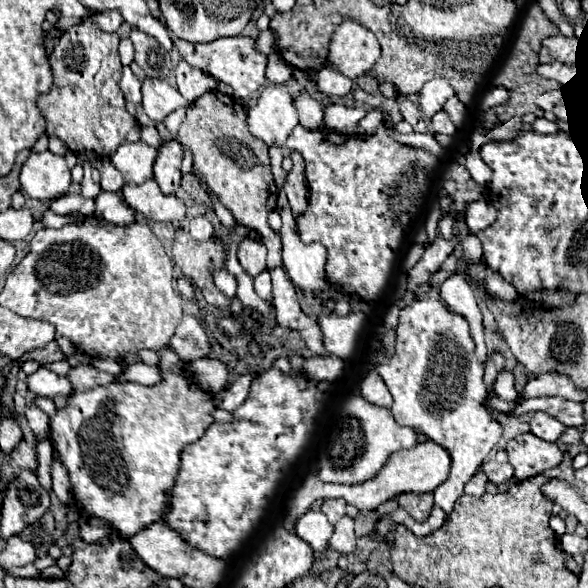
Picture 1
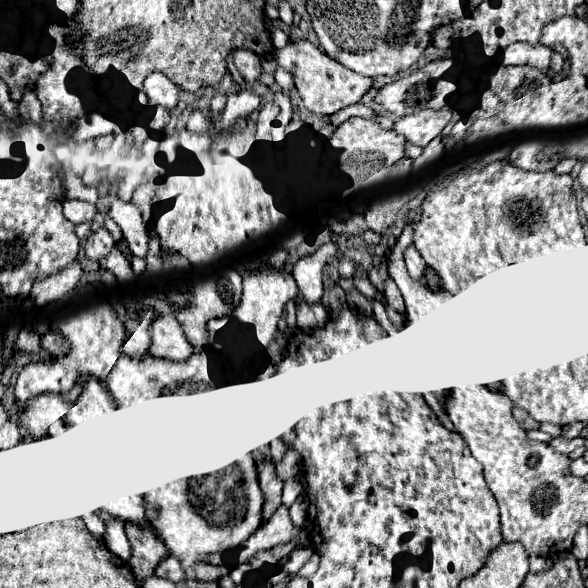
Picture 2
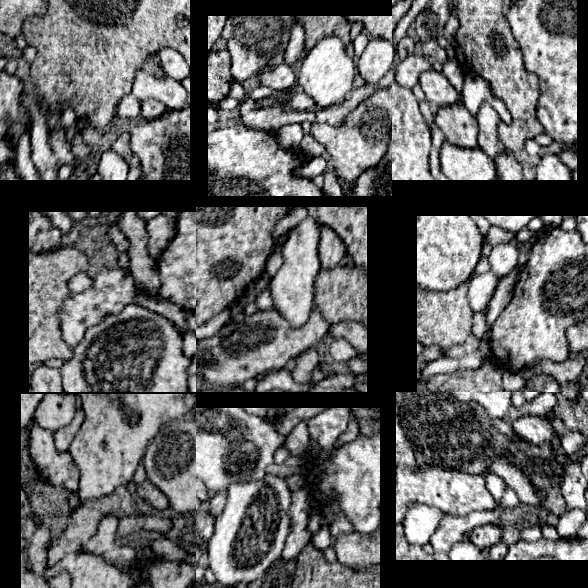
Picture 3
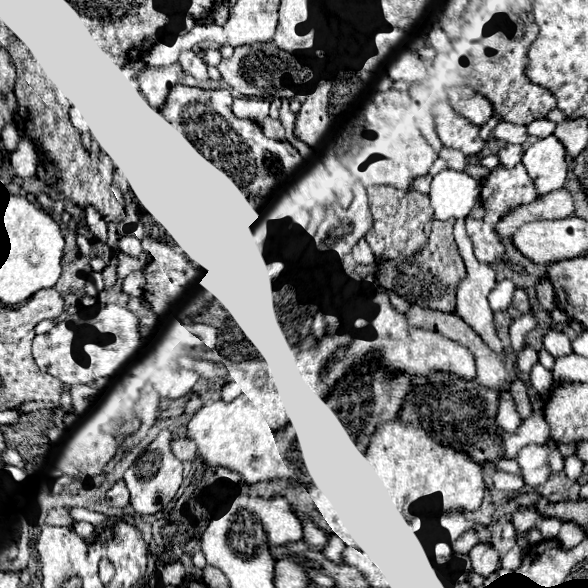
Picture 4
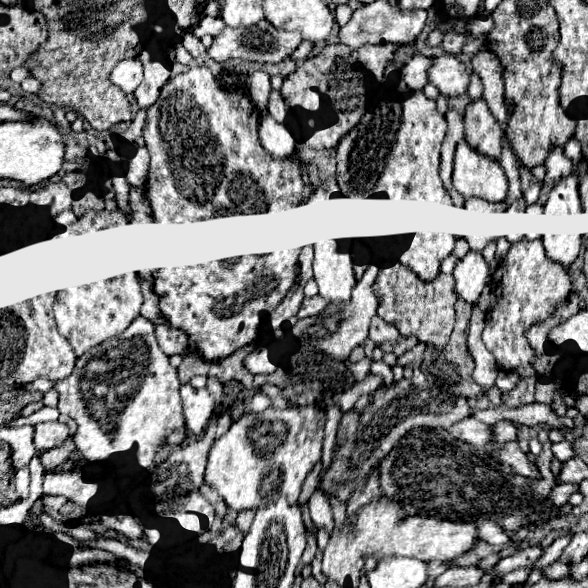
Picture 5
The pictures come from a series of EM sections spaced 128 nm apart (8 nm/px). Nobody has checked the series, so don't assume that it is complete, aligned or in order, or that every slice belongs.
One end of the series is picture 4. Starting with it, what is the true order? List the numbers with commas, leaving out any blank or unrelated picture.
4, 5, 3, 1, 2

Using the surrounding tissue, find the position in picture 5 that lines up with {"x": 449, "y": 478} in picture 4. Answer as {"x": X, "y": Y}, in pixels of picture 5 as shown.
{"x": 423, "y": 527}

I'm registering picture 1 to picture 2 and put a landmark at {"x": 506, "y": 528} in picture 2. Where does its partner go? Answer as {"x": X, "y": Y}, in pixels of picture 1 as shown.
{"x": 157, "y": 510}

